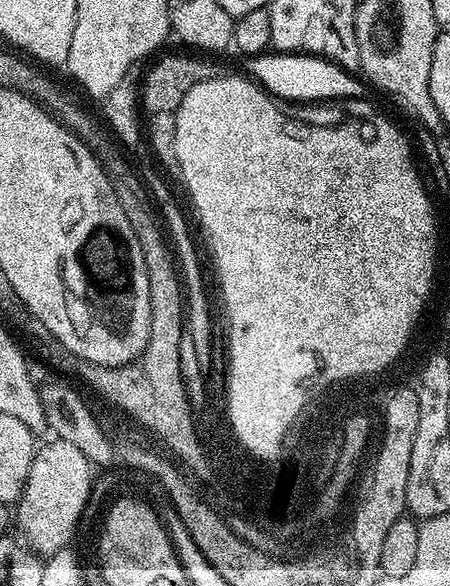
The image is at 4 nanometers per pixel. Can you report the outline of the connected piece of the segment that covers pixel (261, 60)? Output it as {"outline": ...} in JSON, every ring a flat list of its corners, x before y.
{"outline":[[261,53,248,61,248,73,257,80,269,95,283,100,294,100,308,104,311,102,338,102,340,98,362,98,370,92,367,83,358,80,351,71,323,57,310,56,307,53]]}

